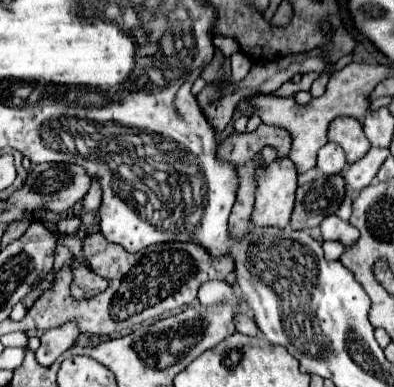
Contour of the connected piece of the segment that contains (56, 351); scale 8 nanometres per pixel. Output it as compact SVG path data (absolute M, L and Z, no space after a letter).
M72 321L62 327L44 331L44 335L40 337L42 343L36 351L36 361L40 365L52 365L68 349L68 345L74 345L76 337L78 337L78 327Z

